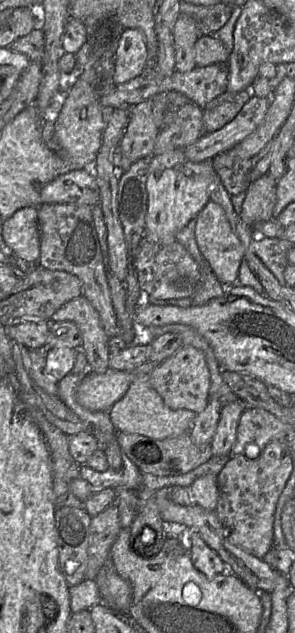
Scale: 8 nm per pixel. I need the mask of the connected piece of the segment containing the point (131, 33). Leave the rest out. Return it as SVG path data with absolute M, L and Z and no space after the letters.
M136 28L125 29L115 54L115 85L122 85L136 78L146 66L148 52L144 34Z

